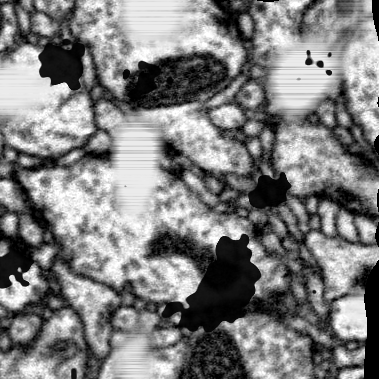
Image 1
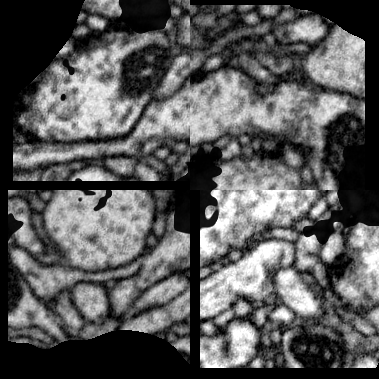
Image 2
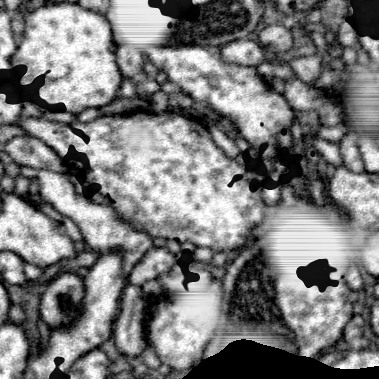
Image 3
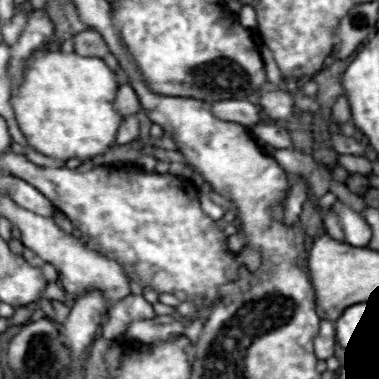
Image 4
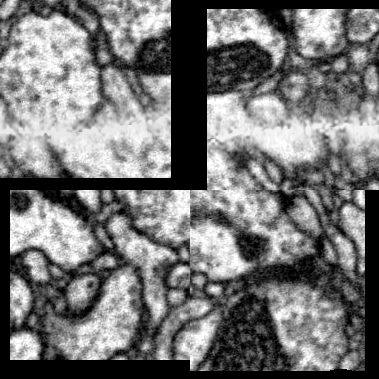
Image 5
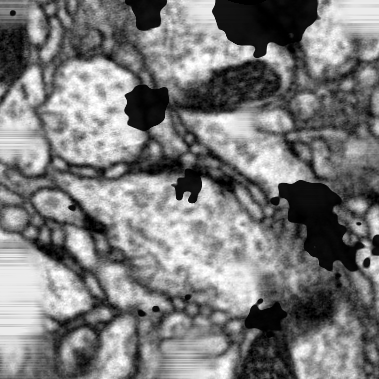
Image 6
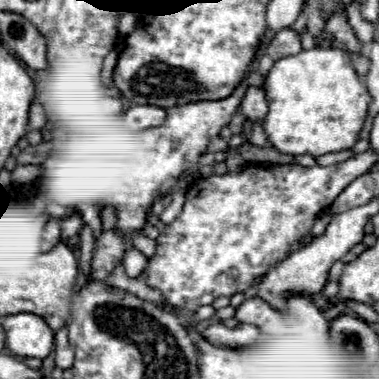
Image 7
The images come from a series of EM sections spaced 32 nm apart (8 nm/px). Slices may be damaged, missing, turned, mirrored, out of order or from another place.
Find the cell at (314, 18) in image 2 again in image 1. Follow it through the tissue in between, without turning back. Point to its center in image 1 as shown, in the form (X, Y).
(345, 224)

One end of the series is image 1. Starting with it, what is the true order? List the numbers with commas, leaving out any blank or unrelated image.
1, 5, 6, 3, 7, 4, 2

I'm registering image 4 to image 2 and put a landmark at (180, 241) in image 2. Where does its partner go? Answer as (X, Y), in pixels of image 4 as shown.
(83, 192)

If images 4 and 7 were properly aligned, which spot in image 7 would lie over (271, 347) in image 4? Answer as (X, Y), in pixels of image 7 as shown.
(117, 354)

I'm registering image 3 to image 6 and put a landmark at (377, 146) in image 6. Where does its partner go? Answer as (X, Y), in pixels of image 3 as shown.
(348, 75)

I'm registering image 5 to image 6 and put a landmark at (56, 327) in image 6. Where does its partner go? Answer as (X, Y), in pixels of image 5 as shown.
(62, 275)

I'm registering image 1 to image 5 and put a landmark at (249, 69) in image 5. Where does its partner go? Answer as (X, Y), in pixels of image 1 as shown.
(208, 80)

